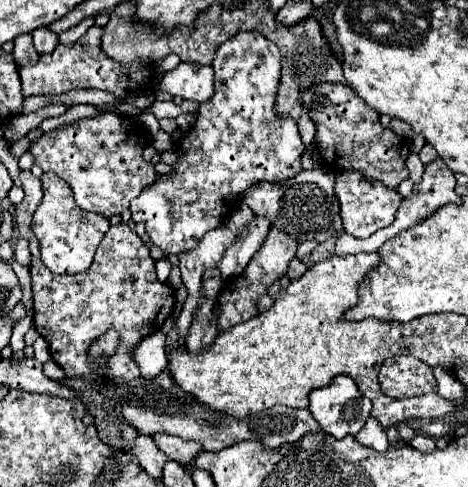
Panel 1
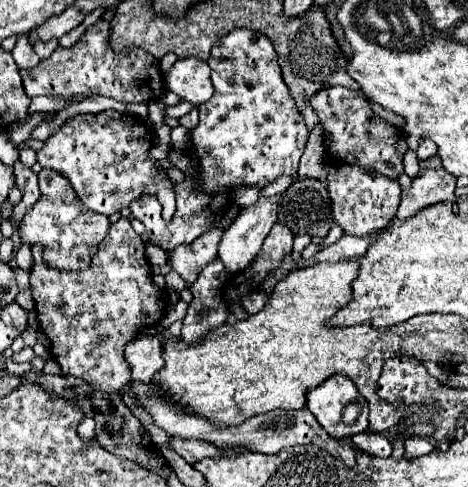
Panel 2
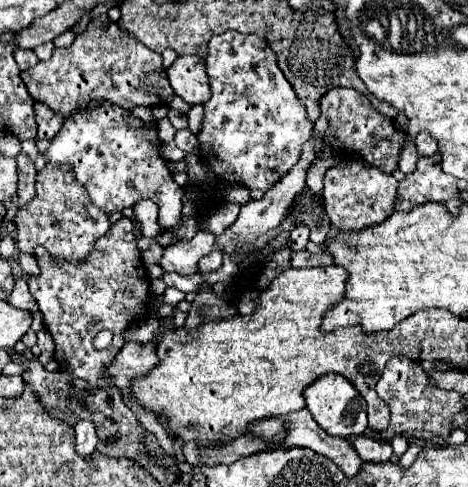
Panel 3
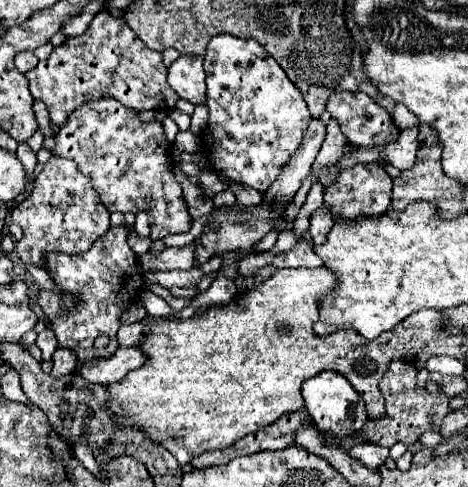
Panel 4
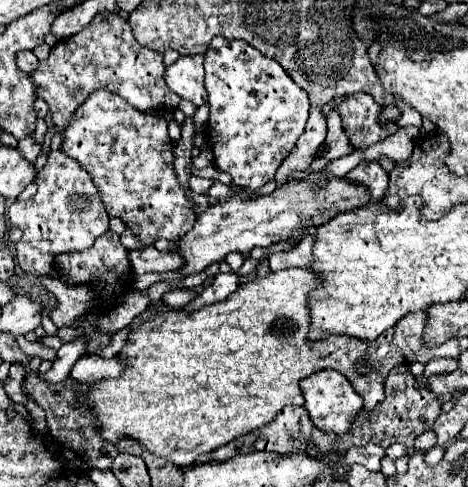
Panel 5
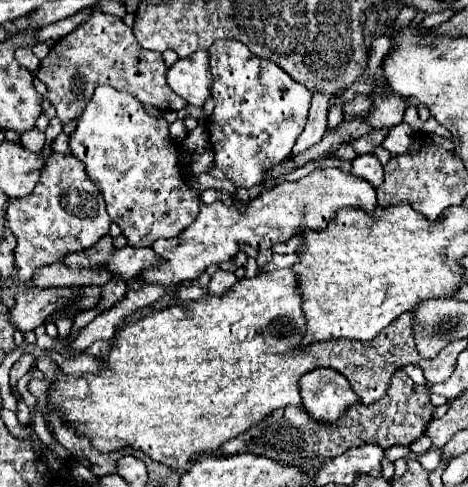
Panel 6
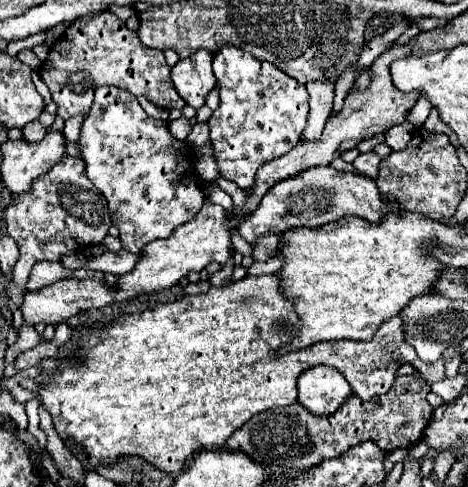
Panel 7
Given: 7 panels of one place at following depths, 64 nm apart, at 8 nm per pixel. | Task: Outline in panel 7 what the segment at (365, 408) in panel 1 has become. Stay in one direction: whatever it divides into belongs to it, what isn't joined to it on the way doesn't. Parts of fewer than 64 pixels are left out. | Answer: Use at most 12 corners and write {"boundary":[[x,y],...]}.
{"boundary":[[330,366],[298,378],[298,402],[316,416],[334,414],[350,384]]}

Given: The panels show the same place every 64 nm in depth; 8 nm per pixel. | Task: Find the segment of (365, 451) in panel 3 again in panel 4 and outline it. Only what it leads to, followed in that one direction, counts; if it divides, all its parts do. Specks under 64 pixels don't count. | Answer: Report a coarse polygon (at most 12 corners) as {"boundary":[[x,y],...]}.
{"boundary":[[360,442],[350,450],[352,458],[376,470],[388,458],[388,448]]}

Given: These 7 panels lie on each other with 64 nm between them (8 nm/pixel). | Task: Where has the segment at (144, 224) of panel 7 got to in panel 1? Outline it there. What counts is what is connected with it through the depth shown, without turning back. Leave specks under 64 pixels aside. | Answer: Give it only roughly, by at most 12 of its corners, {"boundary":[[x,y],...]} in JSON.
{"boundary":[[104,112],[46,132],[30,152],[110,218],[160,178],[150,134]]}

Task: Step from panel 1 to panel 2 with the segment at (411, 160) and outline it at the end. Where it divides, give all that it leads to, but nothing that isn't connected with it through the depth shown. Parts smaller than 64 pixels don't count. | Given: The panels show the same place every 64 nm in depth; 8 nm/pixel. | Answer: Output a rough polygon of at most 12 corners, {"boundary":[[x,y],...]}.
{"boundary":[[414,150],[404,154],[404,172],[410,178],[418,174],[418,156]]}

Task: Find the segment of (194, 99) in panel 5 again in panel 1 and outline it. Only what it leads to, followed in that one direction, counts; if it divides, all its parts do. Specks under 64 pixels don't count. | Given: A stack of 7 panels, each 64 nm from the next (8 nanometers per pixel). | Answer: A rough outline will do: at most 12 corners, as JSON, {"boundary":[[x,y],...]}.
{"boundary":[[180,62],[160,76],[160,90],[206,102],[214,94],[214,70]]}

